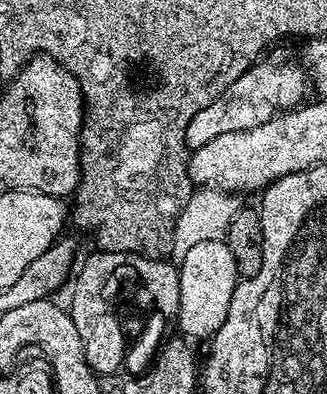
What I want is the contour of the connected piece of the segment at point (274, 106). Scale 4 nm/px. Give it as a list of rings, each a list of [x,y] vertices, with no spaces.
[[[266,60],[256,62],[240,78],[233,80],[233,84],[229,84],[229,88],[213,100],[213,104],[201,108],[201,112],[189,120],[188,147],[196,150],[201,148],[201,144],[209,144],[209,140],[214,140],[216,136],[225,136],[225,132],[245,132],[249,128],[257,128],[257,124],[265,124],[277,112],[298,107],[308,97],[309,79],[298,65],[295,66],[282,66],[279,62]]]

